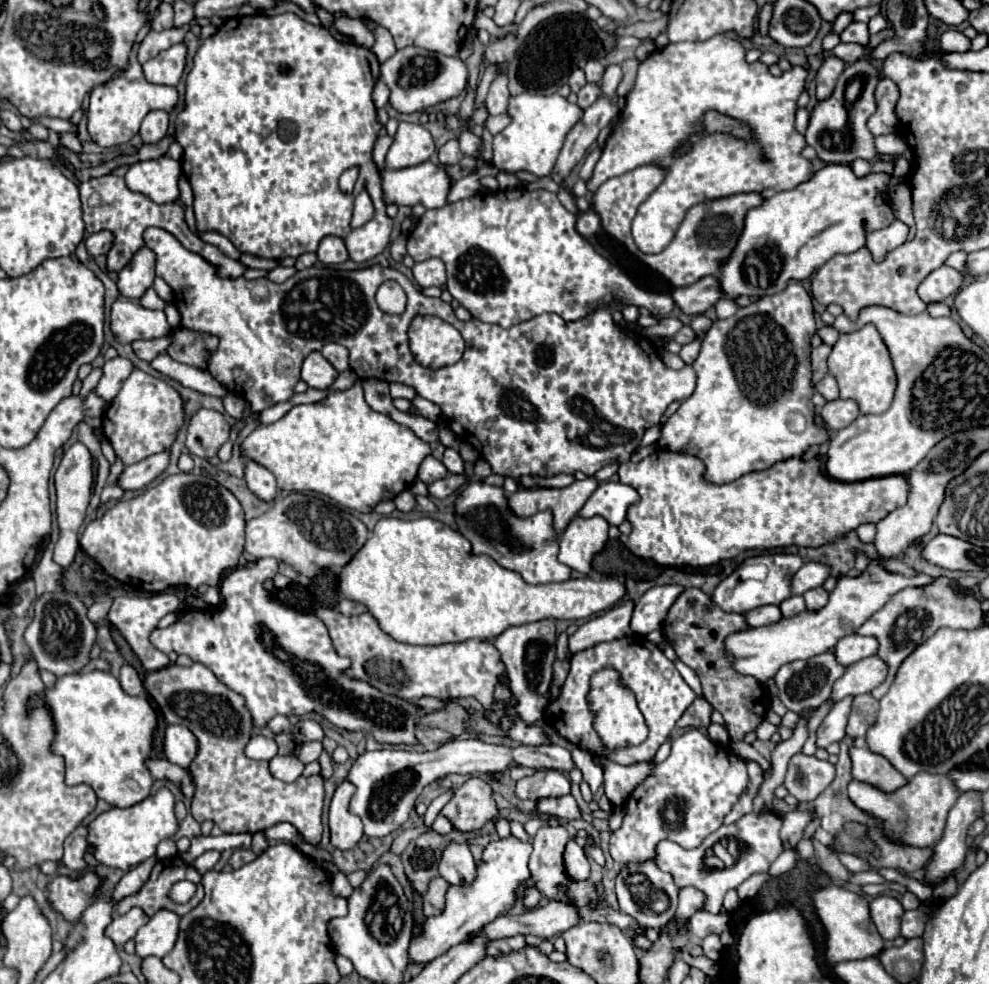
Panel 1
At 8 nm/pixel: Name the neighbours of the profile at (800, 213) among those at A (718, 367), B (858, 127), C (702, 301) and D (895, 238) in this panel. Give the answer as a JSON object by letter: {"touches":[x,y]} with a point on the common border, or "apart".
{"A":{"touches":[780,291]},"B":{"touches":[839,163]},"C":{"touches":[721,285]},"D":{"touches":[877,230]}}

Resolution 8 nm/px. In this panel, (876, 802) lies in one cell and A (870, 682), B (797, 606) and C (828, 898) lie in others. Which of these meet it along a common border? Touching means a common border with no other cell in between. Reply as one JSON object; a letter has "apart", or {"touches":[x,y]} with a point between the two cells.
{"A":"apart","B":"apart","C":"apart"}

